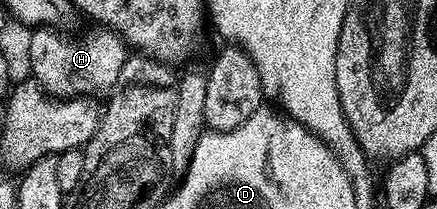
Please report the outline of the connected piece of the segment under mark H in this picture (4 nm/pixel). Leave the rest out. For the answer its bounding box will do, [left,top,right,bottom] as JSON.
[30,25,130,99]

